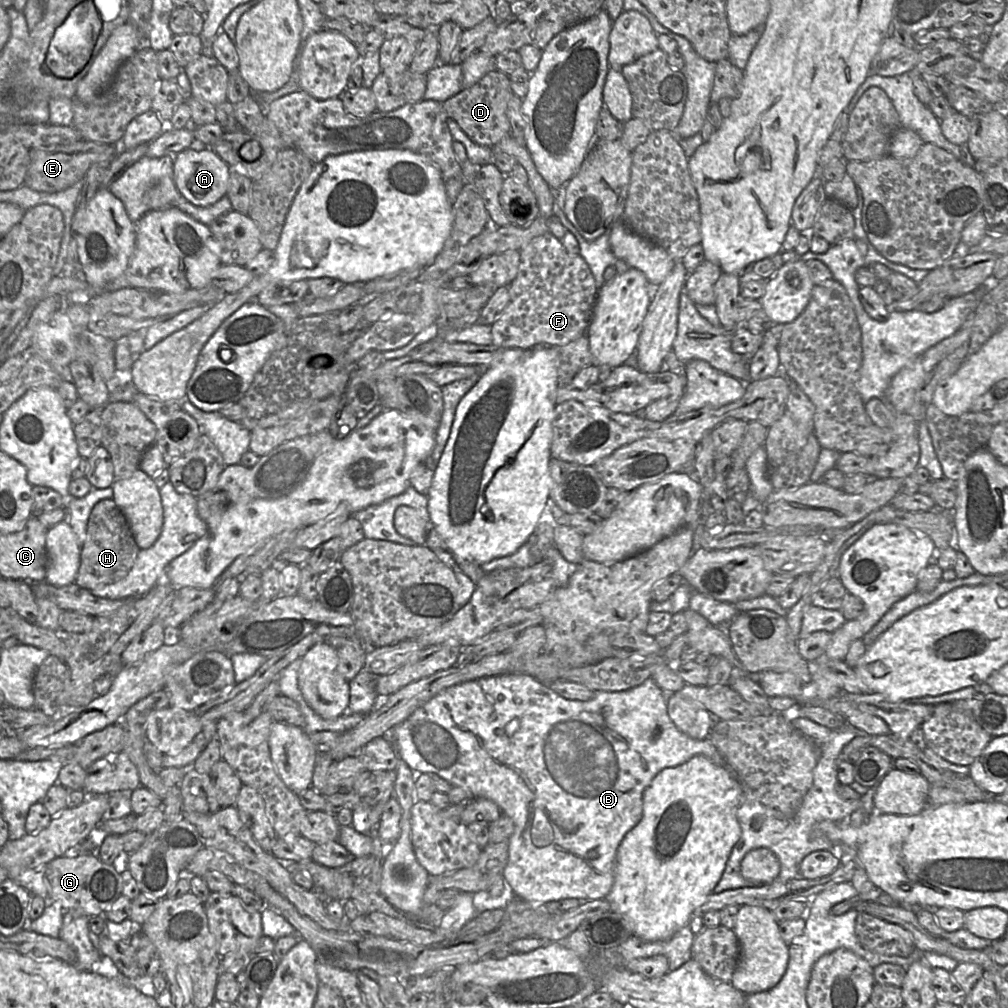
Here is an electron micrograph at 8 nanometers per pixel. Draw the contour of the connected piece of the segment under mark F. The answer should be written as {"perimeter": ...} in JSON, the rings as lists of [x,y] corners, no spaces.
{"perimeter":[[[550,231],[535,237],[520,250],[518,273],[509,285],[509,304],[491,325],[492,345],[533,349],[562,346],[578,339],[587,331],[598,291],[580,254],[569,254]]]}

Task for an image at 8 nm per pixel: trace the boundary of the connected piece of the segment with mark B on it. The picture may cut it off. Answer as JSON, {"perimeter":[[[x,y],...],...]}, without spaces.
{"perimeter":[[[501,674],[479,678],[444,689],[417,708],[404,722],[395,726],[389,739],[399,758],[416,774],[436,774],[453,787],[460,787],[475,798],[488,798],[512,819],[514,833],[508,839],[508,862],[504,879],[511,885],[516,897],[530,903],[545,904],[551,901],[574,898],[583,901],[605,899],[614,884],[615,859],[618,847],[626,834],[640,821],[643,813],[643,795],[654,777],[663,769],[679,766],[696,755],[704,755],[720,765],[725,760],[709,738],[694,739],[681,732],[668,713],[668,694],[653,678],[625,691],[595,692],[589,701],[569,700],[554,692],[548,684],[528,674]]]}

